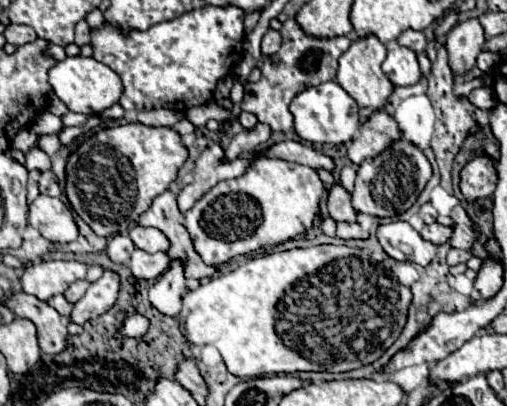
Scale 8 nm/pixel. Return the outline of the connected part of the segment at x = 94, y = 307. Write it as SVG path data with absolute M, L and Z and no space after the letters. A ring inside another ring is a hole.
M104 271L104 275L88 287L84 297L72 305L70 321L84 325L86 321L104 314L118 299L120 279L112 271Z

